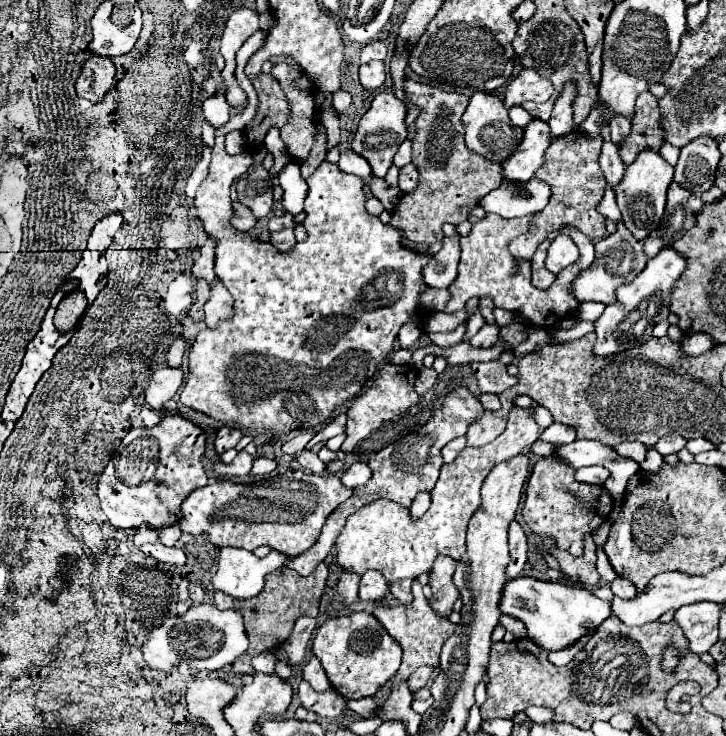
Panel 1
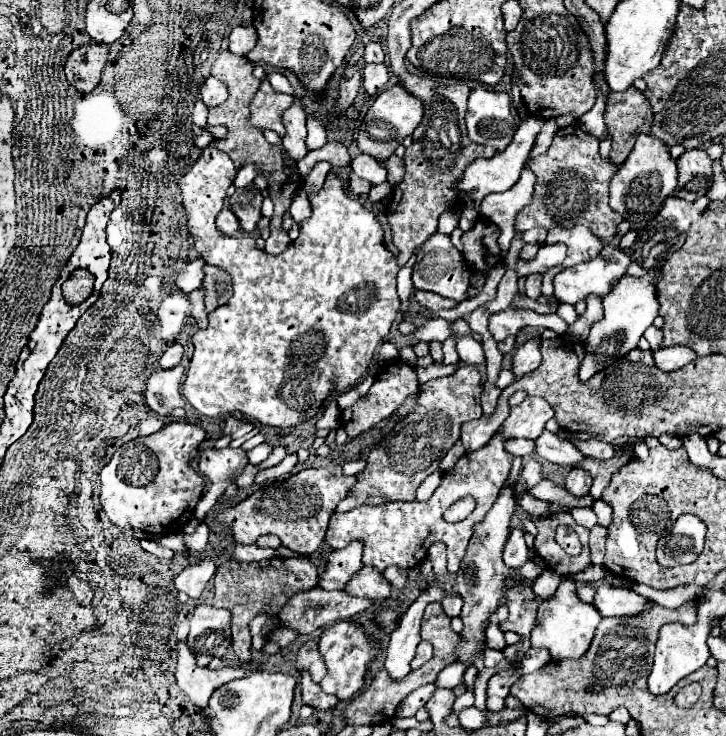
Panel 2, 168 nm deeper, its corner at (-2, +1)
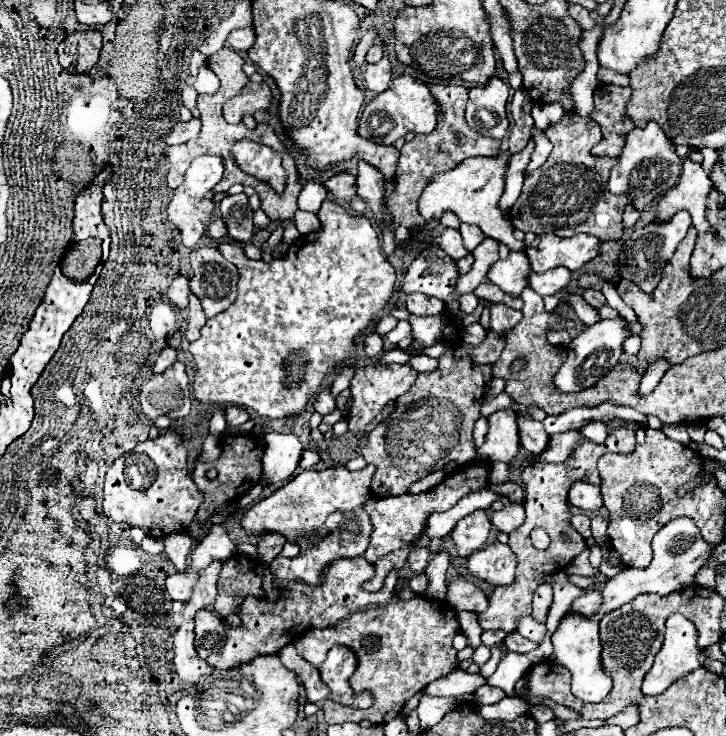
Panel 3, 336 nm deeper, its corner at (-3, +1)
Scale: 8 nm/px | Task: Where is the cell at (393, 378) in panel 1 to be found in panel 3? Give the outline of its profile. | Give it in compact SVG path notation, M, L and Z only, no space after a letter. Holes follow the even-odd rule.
M372 364L372 366L366 366L366 368L358 368L358 372L354 374L352 384L350 384L352 408L350 408L348 416L346 416L348 430L352 434L364 432L364 428L376 418L376 414L382 412L382 408L388 402L394 402L404 392L408 392L408 388L416 382L416 376L418 376L418 372L408 364L386 364L386 366Z

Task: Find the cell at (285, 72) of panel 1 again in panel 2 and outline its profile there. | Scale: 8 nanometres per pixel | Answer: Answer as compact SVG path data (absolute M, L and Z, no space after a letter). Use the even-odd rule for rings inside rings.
M267 80L261 82L259 90L251 98L251 114L249 122L257 128L269 128L275 130L279 136L283 134L283 124L281 124L281 114L293 104L293 96L275 92Z

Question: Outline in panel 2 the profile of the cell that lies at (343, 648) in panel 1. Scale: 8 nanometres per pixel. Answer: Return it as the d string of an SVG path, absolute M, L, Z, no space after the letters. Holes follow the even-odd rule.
M337 622L323 630L319 640L319 652L327 664L327 676L319 682L323 692L337 696L339 700L351 700L363 688L363 676L369 662L377 656L377 646L367 640L365 630L355 622Z

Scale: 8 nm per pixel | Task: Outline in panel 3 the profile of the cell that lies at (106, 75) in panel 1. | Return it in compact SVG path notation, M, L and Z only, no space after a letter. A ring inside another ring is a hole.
M96 30L76 32L66 36L58 46L60 66L70 74L86 74L96 66L102 50L102 36Z

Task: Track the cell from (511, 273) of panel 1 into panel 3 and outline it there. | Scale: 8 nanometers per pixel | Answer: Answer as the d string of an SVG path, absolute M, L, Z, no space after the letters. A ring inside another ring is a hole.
M547 233L537 235L527 248L525 252L534 272L546 272L556 266L580 270L588 260L598 256L600 240L588 234L560 238L556 234Z

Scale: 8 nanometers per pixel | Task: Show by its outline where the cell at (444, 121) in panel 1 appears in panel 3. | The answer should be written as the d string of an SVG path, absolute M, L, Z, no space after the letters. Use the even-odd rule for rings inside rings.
M434 84L430 86L432 96L438 102L438 124L430 134L416 134L412 142L406 142L400 150L400 160L398 160L398 170L396 170L396 192L388 200L388 212L392 214L392 224L394 226L404 226L410 230L410 236L416 238L420 232L432 230L440 224L440 220L430 220L426 222L422 214L418 212L418 198L424 192L426 184L440 174L456 168L464 158L470 156L498 156L500 154L500 142L492 138L484 138L476 132L472 132L464 120L464 110L466 110L466 100L468 100L468 88L458 86L458 84ZM412 228L418 228L418 232L412 232Z

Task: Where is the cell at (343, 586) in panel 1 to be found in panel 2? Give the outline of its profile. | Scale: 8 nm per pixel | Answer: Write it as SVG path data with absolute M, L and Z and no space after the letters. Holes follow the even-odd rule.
M351 542L347 544L347 548L333 550L325 558L327 564L325 564L323 574L319 574L317 586L323 590L343 590L349 578L355 572L359 572L359 568L363 566L361 552L363 552L363 544L359 542Z

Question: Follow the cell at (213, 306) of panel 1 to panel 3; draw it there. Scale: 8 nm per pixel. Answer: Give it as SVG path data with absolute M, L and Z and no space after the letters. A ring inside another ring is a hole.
M212 246L192 252L190 264L194 268L190 290L202 302L206 316L212 318L218 312L224 312L236 300L236 268Z

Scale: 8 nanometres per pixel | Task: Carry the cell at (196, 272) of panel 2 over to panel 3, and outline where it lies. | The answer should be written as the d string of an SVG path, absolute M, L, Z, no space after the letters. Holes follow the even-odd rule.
M178 276L176 280L172 280L172 284L168 286L170 302L178 308L186 308L188 306L188 296L190 296L190 278L188 276Z

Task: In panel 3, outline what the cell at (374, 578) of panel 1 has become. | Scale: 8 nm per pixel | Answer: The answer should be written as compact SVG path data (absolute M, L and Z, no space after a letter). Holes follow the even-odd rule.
M364 556L354 560L336 560L336 564L330 564L324 576L324 584L320 588L308 588L304 584L294 584L286 588L286 598L270 604L266 598L254 598L248 596L244 604L238 610L238 616L242 620L242 628L230 628L228 640L222 648L220 660L214 664L218 670L230 670L236 666L242 666L256 656L262 654L276 654L280 648L292 644L304 628L326 628L334 626L340 620L348 618L350 614L364 610L372 604L386 604L394 598L394 586L398 580L398 572L390 572L386 576L384 588L380 592L368 592L362 588L366 580L374 578L374 566L366 562Z

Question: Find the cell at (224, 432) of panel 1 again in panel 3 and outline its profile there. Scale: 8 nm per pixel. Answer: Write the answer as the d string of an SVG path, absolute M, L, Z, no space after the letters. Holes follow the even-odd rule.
M228 408L226 410L226 422L228 422L230 430L244 424L246 420L250 420L250 416L248 416L248 412L244 408Z

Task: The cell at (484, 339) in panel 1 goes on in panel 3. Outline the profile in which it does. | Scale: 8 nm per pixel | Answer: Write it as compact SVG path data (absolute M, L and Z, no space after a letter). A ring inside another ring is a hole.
M492 304L490 308L490 328L498 334L512 330L522 320L522 312L504 304Z

